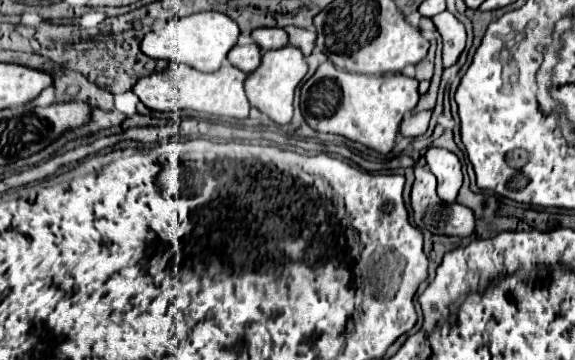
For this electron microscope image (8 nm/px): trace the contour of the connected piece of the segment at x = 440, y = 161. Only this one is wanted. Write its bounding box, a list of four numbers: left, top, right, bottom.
[428,148,462,202]

